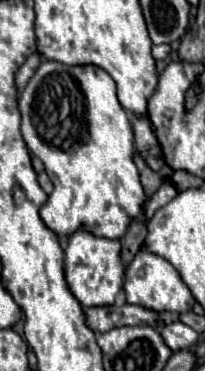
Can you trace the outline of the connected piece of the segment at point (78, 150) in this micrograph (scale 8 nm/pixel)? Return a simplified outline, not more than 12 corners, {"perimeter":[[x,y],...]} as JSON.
{"perimeter":[[43,60],[19,96],[59,238],[123,238],[145,190],[113,78]]}

